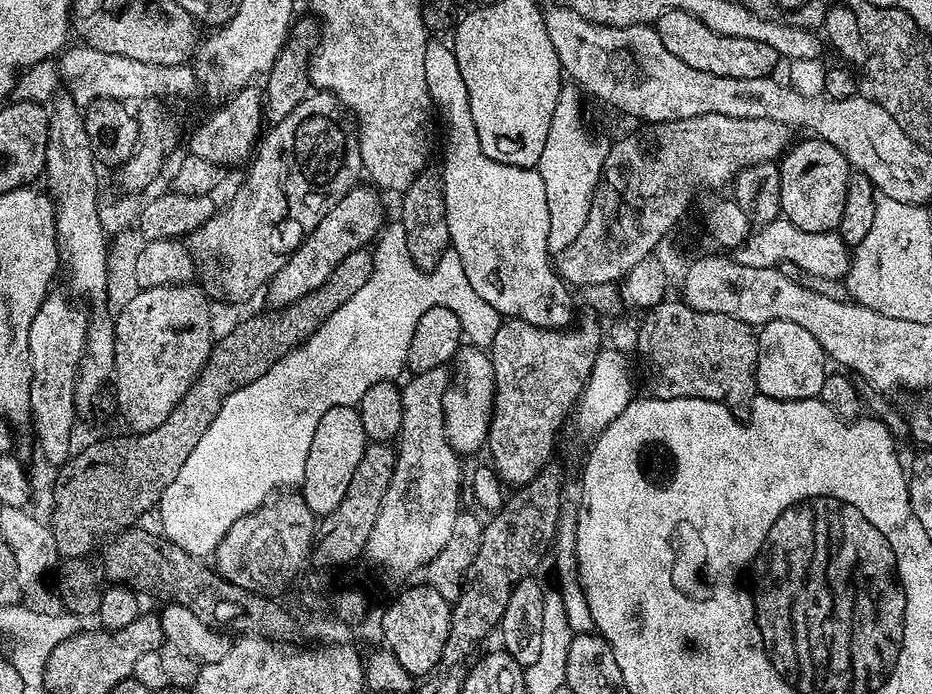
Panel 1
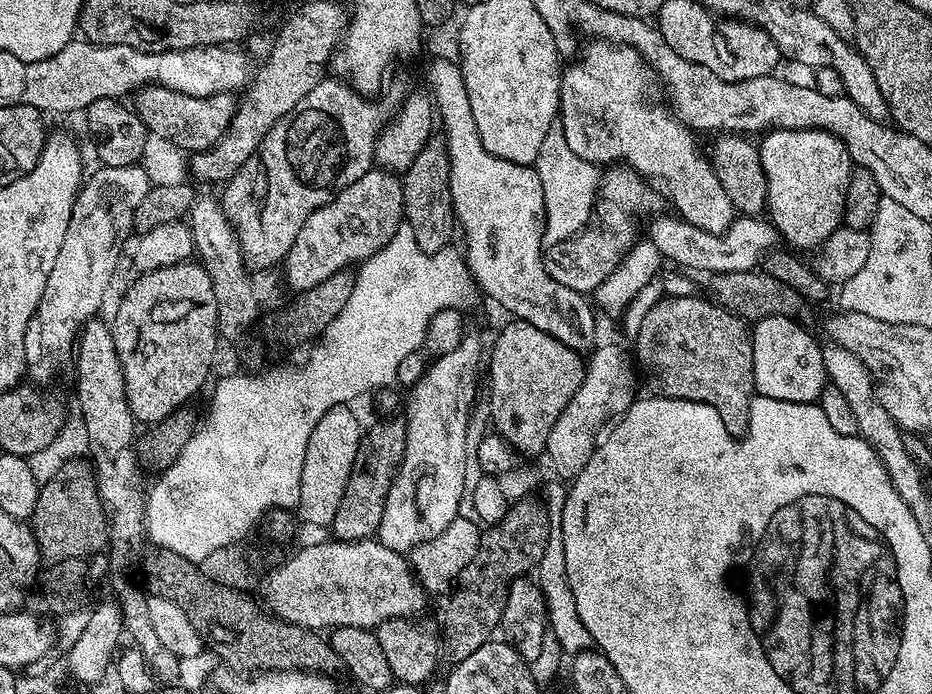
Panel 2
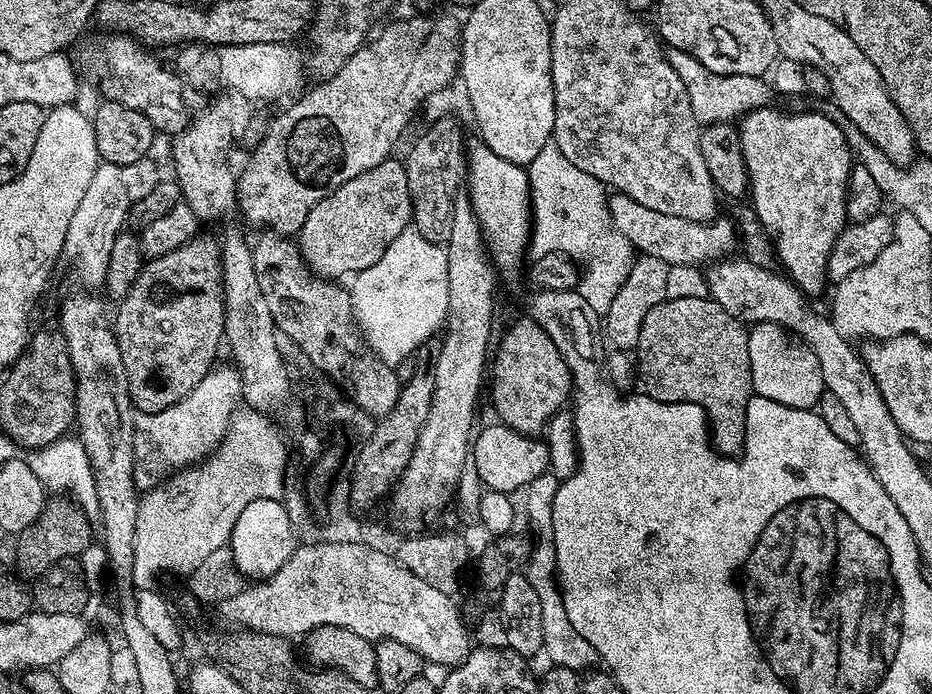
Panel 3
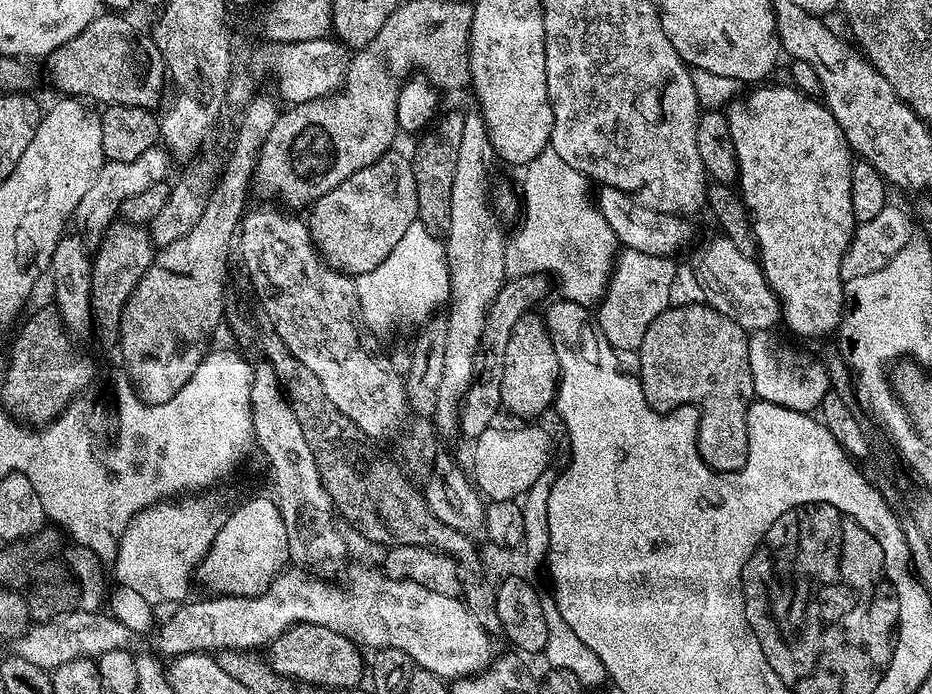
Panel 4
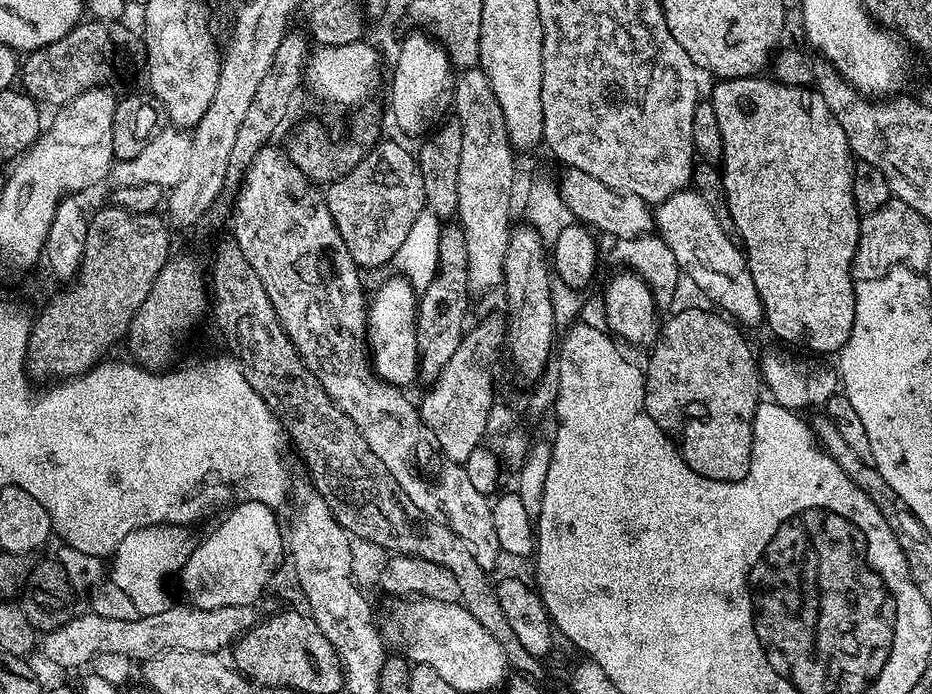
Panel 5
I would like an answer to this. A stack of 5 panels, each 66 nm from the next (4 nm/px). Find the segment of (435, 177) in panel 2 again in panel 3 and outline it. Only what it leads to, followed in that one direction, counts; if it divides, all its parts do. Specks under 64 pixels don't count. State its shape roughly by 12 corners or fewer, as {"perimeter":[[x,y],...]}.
{"perimeter":[[436,119],[404,165],[412,226],[447,245],[466,136]]}

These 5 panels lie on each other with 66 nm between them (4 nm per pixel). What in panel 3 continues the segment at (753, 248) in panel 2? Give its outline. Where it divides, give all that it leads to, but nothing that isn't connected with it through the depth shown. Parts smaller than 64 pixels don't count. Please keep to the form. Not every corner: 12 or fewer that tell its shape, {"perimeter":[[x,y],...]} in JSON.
{"perimeter":[[608,196],[637,253],[678,266],[733,255],[731,219],[690,222]]}

